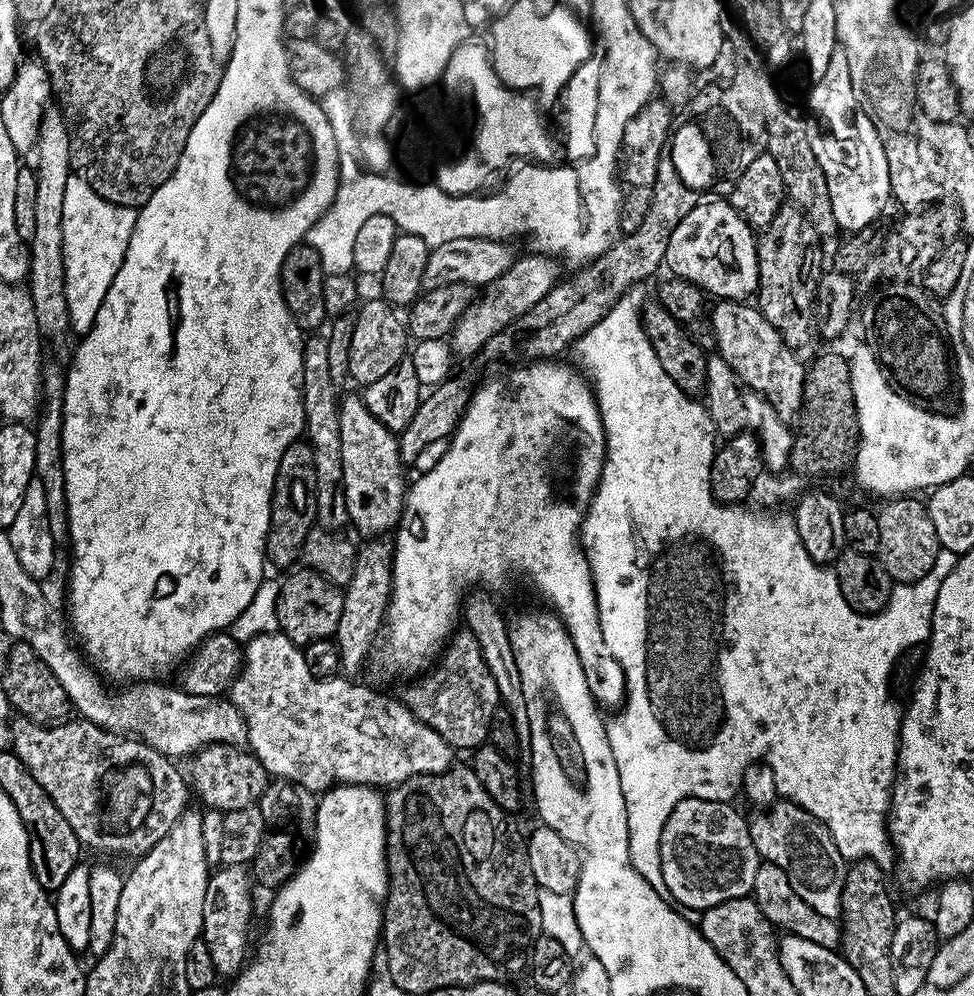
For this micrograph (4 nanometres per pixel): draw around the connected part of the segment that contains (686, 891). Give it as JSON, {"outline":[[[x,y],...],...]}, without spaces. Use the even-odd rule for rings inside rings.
{"outline":[[[693,796],[674,806],[660,835],[660,865],[663,891],[681,909],[713,908],[751,893],[756,867],[762,861],[750,838],[749,821],[743,820],[732,807],[731,803],[722,800],[703,800]]]}

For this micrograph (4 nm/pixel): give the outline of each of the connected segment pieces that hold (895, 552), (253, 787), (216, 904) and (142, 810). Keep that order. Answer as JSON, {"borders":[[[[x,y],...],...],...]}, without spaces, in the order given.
{"borders":[[[[892,500],[889,504],[883,504],[875,509],[878,534],[874,555],[878,566],[882,566],[886,578],[891,580],[893,585],[908,584],[911,580],[917,580],[934,558],[938,547],[934,522],[930,522],[927,503],[920,501],[919,504],[916,500]]],[[[208,744],[191,757],[190,763],[191,787],[200,791],[200,800],[204,806],[216,808],[222,814],[256,804],[270,779],[269,772],[264,769],[257,756],[234,744]]],[[[226,864],[217,869],[217,872],[215,869],[208,877],[206,902],[202,902],[204,921],[200,934],[206,942],[206,950],[210,950],[210,959],[214,962],[217,977],[232,978],[244,967],[250,952],[248,915],[252,912],[254,881],[249,869],[243,864]]],[[[16,718],[10,724],[10,748],[16,753],[16,756],[26,766],[26,770],[30,770],[30,774],[34,774],[34,782],[38,782],[38,786],[42,786],[42,790],[46,790],[46,794],[50,794],[50,802],[54,802],[54,806],[58,806],[58,814],[62,814],[62,818],[66,818],[66,822],[70,822],[70,830],[74,830],[74,834],[80,839],[81,845],[85,849],[98,848],[102,852],[121,852],[124,856],[132,856],[131,858],[139,858],[145,852],[154,847],[158,842],[162,842],[162,838],[166,838],[166,834],[174,826],[174,822],[178,822],[178,818],[189,807],[188,792],[190,793],[190,784],[184,776],[175,768],[173,761],[169,757],[163,756],[158,750],[154,750],[149,744],[143,740],[129,738],[127,735],[119,732],[107,732],[105,728],[99,728],[94,722],[83,718],[65,719],[63,722],[53,723],[51,726],[46,724],[35,724],[32,720],[25,718]]]]}

